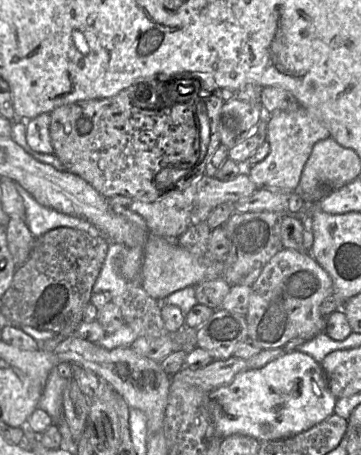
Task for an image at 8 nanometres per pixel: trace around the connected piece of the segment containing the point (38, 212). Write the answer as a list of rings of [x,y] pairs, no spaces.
[[[16,183],[16,188],[24,201],[25,223],[35,238],[59,227],[81,230],[93,237],[100,236],[100,231],[89,221],[45,207],[39,204],[21,185]]]

